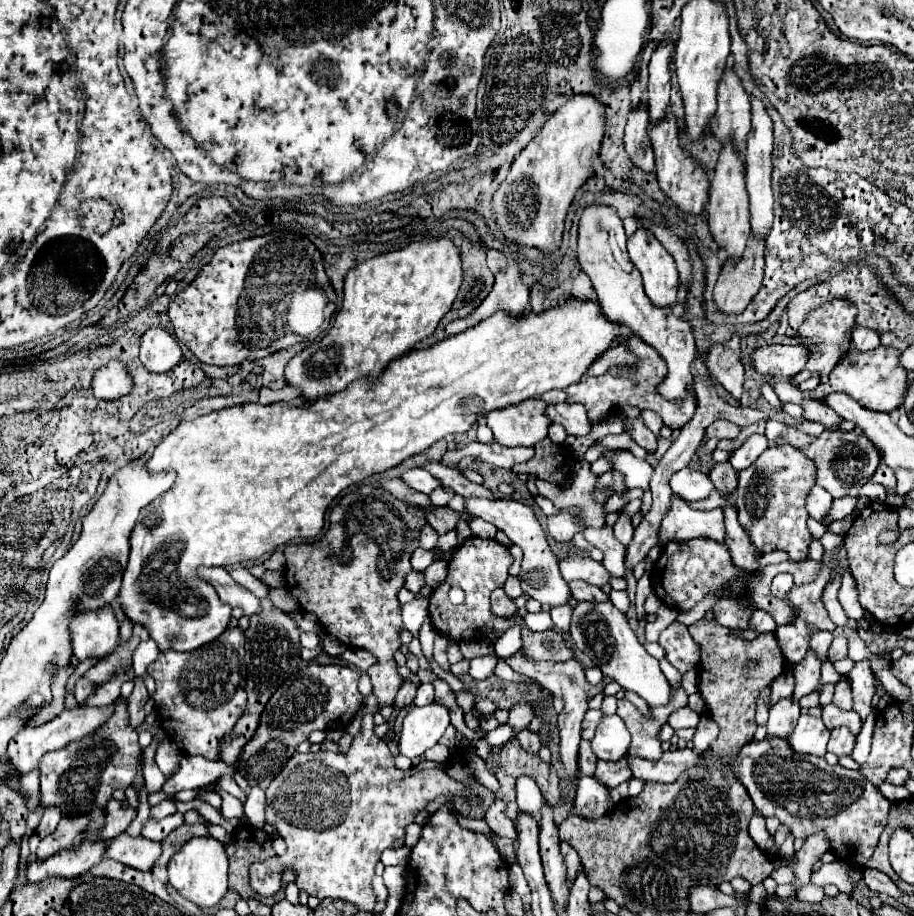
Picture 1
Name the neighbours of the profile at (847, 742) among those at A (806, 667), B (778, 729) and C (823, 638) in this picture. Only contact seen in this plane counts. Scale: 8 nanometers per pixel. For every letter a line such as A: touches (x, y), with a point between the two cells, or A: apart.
A: apart
B: apart
C: apart

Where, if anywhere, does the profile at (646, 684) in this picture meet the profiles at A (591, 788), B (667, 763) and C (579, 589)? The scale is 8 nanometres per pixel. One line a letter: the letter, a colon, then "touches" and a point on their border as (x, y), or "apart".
A: apart
B: apart
C: touches (593, 600)

